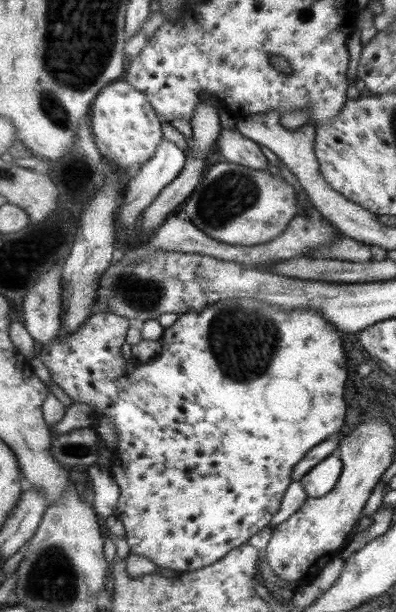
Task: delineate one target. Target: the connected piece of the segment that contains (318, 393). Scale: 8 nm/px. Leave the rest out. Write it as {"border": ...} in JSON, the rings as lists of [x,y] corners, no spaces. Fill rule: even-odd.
{"border":[[[227,298],[217,303],[212,303],[209,306],[205,306],[201,311],[185,313],[180,315],[177,321],[172,326],[164,328],[164,334],[162,335],[163,349],[160,353],[154,357],[153,360],[147,362],[137,362],[136,359],[131,358],[127,362],[121,354],[121,346],[124,343],[124,337],[127,333],[129,326],[132,324],[131,321],[120,317],[114,313],[97,313],[97,315],[91,315],[83,325],[80,325],[73,333],[66,335],[65,337],[56,337],[49,343],[42,344],[42,350],[40,351],[42,362],[48,367],[50,371],[51,379],[72,399],[75,403],[88,403],[94,409],[92,421],[94,418],[107,418],[110,419],[116,427],[116,434],[118,435],[118,442],[116,447],[113,449],[113,457],[109,465],[109,470],[112,476],[115,478],[117,485],[120,487],[120,496],[118,504],[116,505],[116,511],[114,515],[122,521],[125,529],[125,540],[131,548],[131,554],[137,554],[141,557],[147,557],[156,563],[158,567],[165,567],[165,569],[173,569],[175,571],[188,572],[195,571],[199,568],[211,565],[216,561],[219,561],[222,557],[225,557],[229,551],[235,550],[237,547],[248,544],[249,539],[259,533],[266,527],[269,527],[273,516],[279,511],[279,506],[282,497],[292,482],[291,474],[294,465],[301,461],[305,454],[318,443],[328,439],[332,433],[337,433],[343,427],[345,421],[345,395],[343,394],[343,386],[347,381],[347,356],[345,356],[345,350],[343,348],[343,340],[341,340],[342,332],[340,332],[333,324],[327,323],[321,315],[317,315],[317,310],[308,310],[305,308],[294,309],[291,311],[284,310],[282,307],[272,306],[270,303],[258,300],[255,298]]]}

